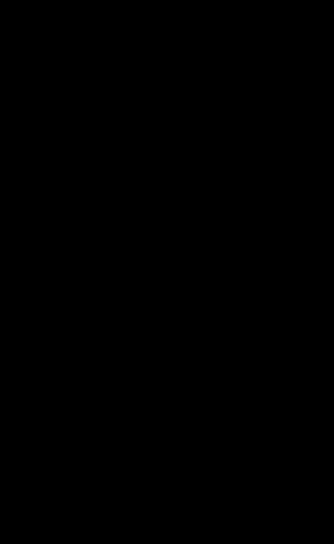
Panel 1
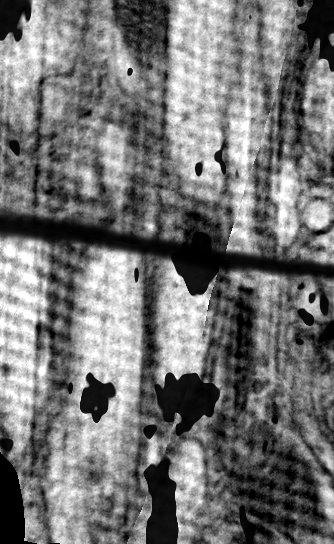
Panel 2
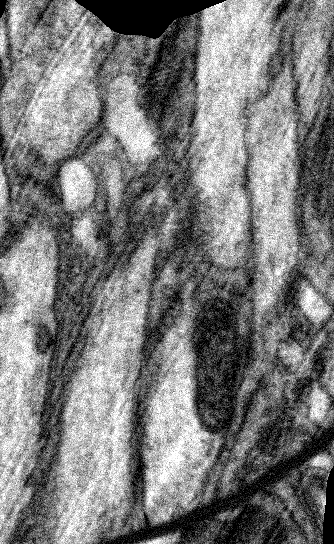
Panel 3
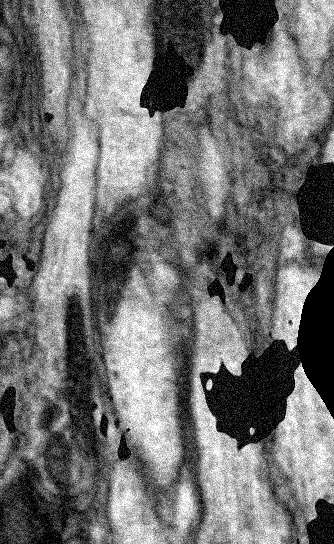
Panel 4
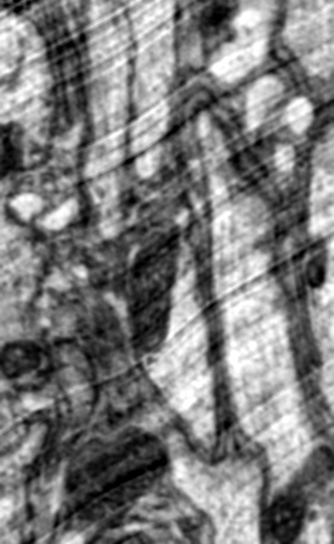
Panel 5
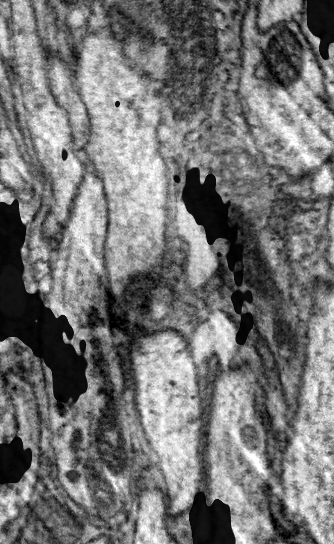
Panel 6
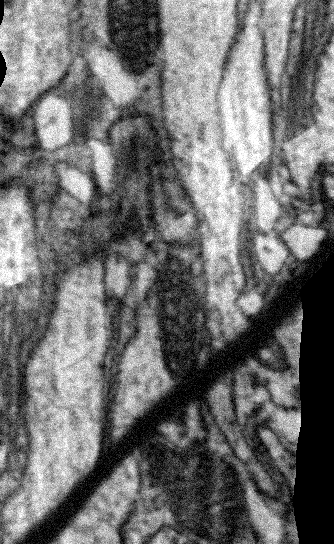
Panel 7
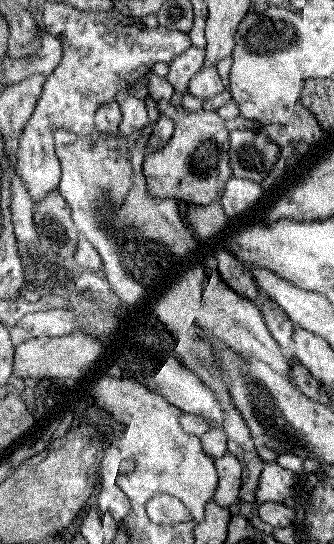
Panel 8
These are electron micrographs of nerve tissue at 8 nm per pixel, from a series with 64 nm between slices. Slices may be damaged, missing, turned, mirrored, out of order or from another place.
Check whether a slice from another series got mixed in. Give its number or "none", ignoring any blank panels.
8

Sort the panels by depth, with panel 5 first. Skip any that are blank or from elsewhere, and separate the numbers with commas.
5, 3, 7, 2, 4, 6

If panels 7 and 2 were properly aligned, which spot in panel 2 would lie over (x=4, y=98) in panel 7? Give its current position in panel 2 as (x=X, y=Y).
(x=7, y=81)

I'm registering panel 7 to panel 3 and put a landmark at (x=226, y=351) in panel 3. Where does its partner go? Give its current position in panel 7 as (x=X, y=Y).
(x=183, y=308)

